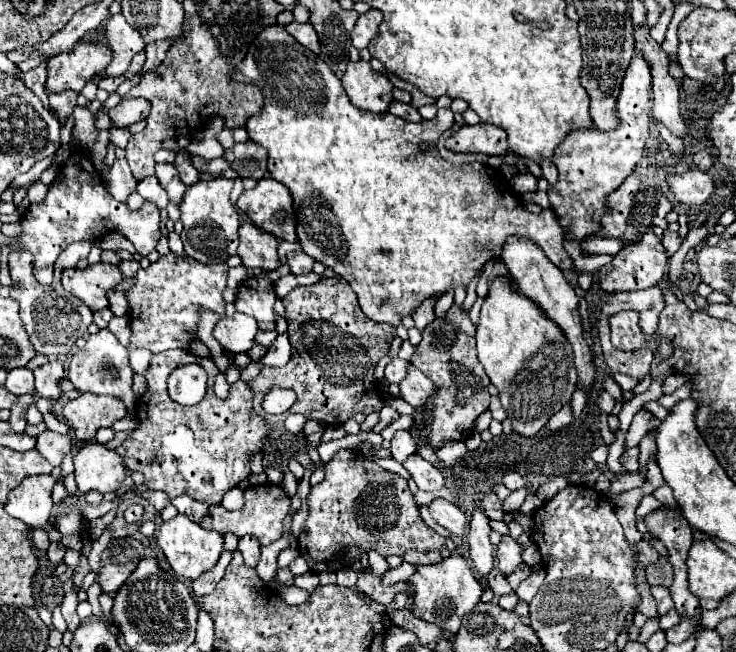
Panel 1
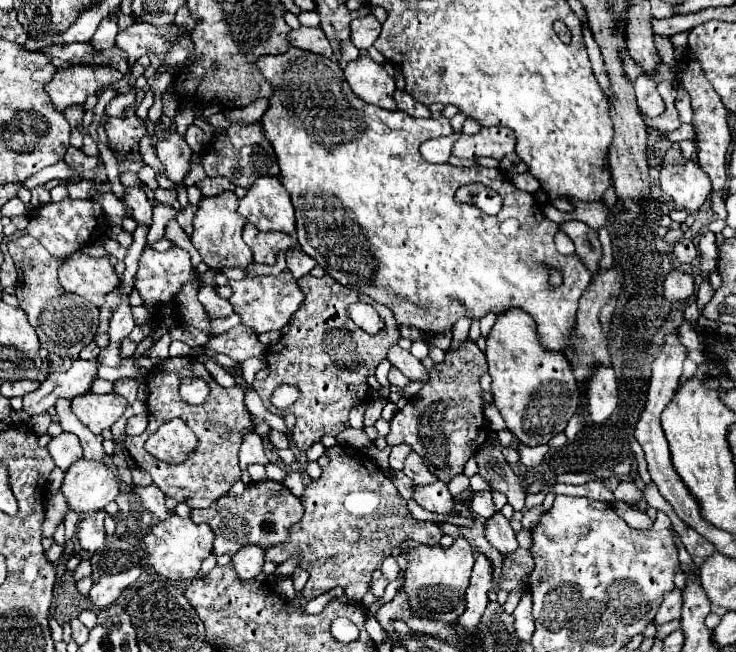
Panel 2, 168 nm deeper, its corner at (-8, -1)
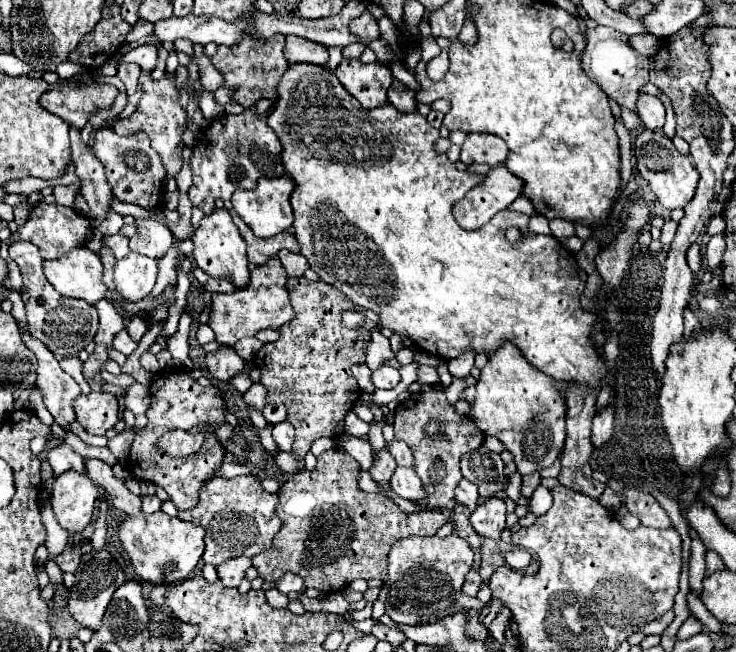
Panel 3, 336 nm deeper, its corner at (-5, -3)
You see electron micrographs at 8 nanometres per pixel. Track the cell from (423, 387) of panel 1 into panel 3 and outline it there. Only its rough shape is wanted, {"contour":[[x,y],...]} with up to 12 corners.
{"contour":[[373,330],[365,342],[365,364],[371,371],[393,356],[389,338]]}

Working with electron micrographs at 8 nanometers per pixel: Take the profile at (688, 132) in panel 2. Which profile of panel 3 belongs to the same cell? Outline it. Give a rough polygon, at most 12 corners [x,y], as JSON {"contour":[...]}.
{"contour":[[621,108],[621,120],[629,130],[641,128],[635,112]]}

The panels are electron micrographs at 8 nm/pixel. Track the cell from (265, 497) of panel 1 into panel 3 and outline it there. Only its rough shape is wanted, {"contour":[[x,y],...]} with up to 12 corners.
{"contour":[[255,476],[213,478],[177,512],[219,566],[271,548],[279,496]]}

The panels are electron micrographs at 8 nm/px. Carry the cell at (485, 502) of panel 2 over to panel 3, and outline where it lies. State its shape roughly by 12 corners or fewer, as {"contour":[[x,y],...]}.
{"contour":[[467,478],[455,488],[455,500],[469,510],[477,508],[479,492]]}

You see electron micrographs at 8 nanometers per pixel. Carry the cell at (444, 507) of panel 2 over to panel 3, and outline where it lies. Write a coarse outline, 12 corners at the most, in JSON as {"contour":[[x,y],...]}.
{"contour":[[397,466],[389,482],[407,500],[425,496],[413,468]]}

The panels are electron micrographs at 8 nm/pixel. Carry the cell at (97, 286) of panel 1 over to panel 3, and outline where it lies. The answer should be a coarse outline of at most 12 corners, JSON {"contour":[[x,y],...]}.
{"contour":[[85,246],[45,260],[51,286],[97,304],[107,294],[103,264]]}

